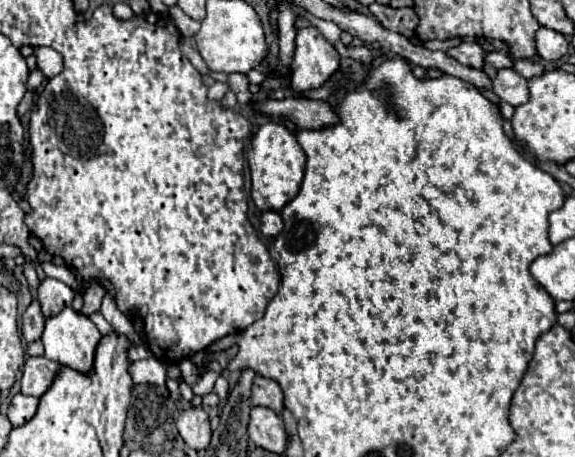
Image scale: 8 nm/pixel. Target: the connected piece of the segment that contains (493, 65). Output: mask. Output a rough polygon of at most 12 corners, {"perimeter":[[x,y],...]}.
{"perimeter":[[492,50],[484,58],[484,72],[494,80],[502,68],[512,68],[508,52]]}

